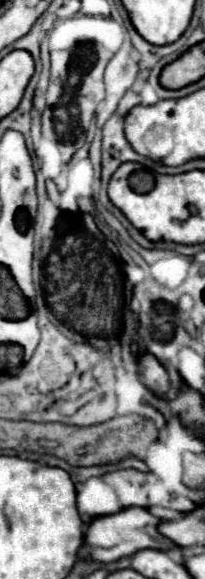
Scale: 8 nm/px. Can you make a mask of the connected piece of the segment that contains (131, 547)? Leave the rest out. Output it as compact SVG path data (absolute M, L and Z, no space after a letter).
M129 507L115 515L103 515L103 517L93 519L85 533L85 545L89 549L91 559L95 559L99 563L111 563L111 561L117 561L123 557L131 557L143 549L157 549L157 551L177 549L177 545L173 541L165 539L159 533L159 529L157 529L159 523L161 523L161 519L157 515L153 515L151 511L145 511L143 507Z

